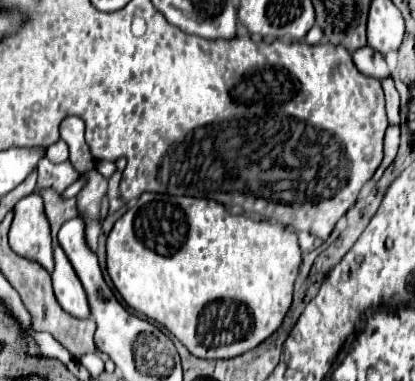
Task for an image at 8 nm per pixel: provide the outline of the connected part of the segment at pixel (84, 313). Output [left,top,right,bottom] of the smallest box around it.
[53,247,89,319]

